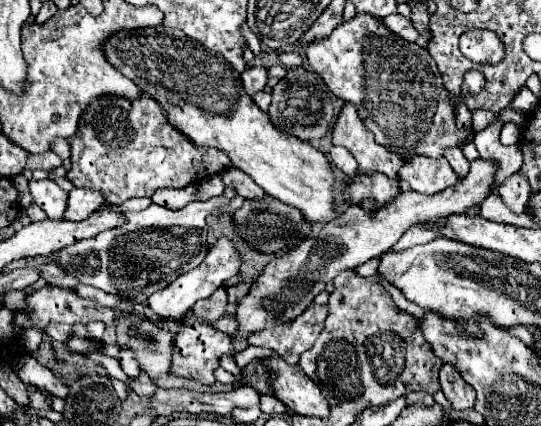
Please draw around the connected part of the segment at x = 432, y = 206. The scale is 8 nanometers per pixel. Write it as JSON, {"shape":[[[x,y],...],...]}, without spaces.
{"shape":[[[477,158],[471,162],[469,174],[457,186],[447,188],[439,194],[425,196],[407,190],[401,192],[395,200],[391,200],[385,208],[377,210],[375,214],[361,208],[349,208],[339,218],[323,224],[321,230],[313,234],[313,238],[303,240],[297,248],[271,260],[263,268],[263,272],[253,280],[249,292],[237,304],[237,314],[235,314],[237,332],[231,336],[233,340],[231,356],[243,352],[249,346],[247,340],[249,332],[273,328],[277,320],[279,324],[285,324],[287,320],[293,320],[301,312],[305,312],[305,308],[313,304],[313,298],[325,290],[327,280],[333,280],[341,270],[353,270],[365,264],[367,260],[377,258],[383,252],[391,250],[409,226],[425,224],[427,220],[431,222],[433,218],[449,216],[451,212],[465,212],[473,206],[481,206],[481,202],[493,190],[495,172],[497,172],[495,160]]]}

